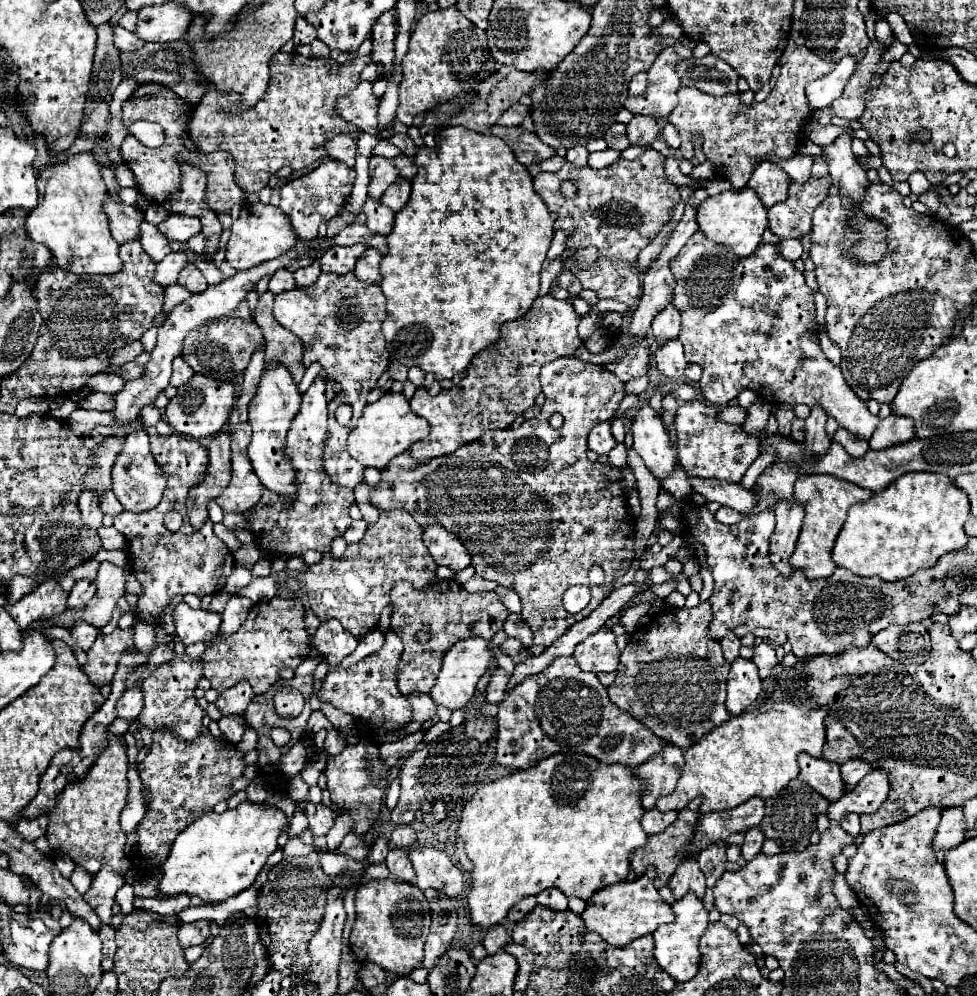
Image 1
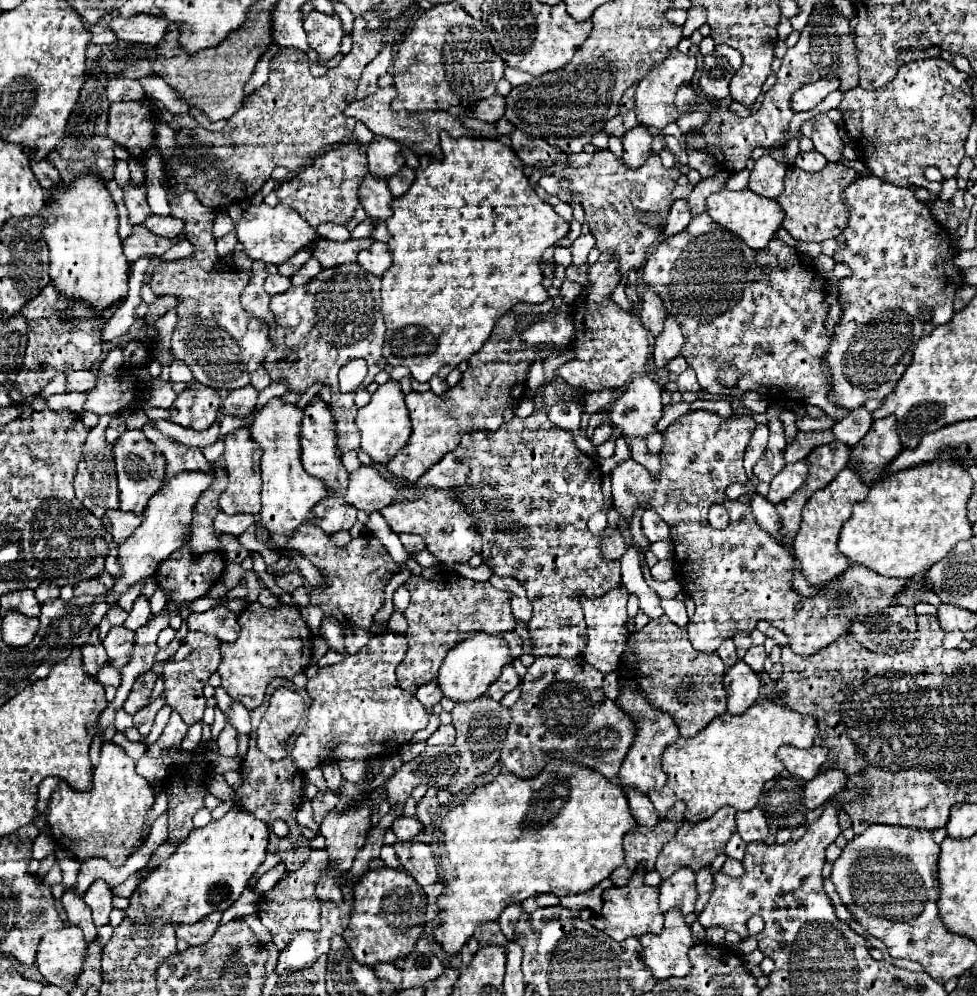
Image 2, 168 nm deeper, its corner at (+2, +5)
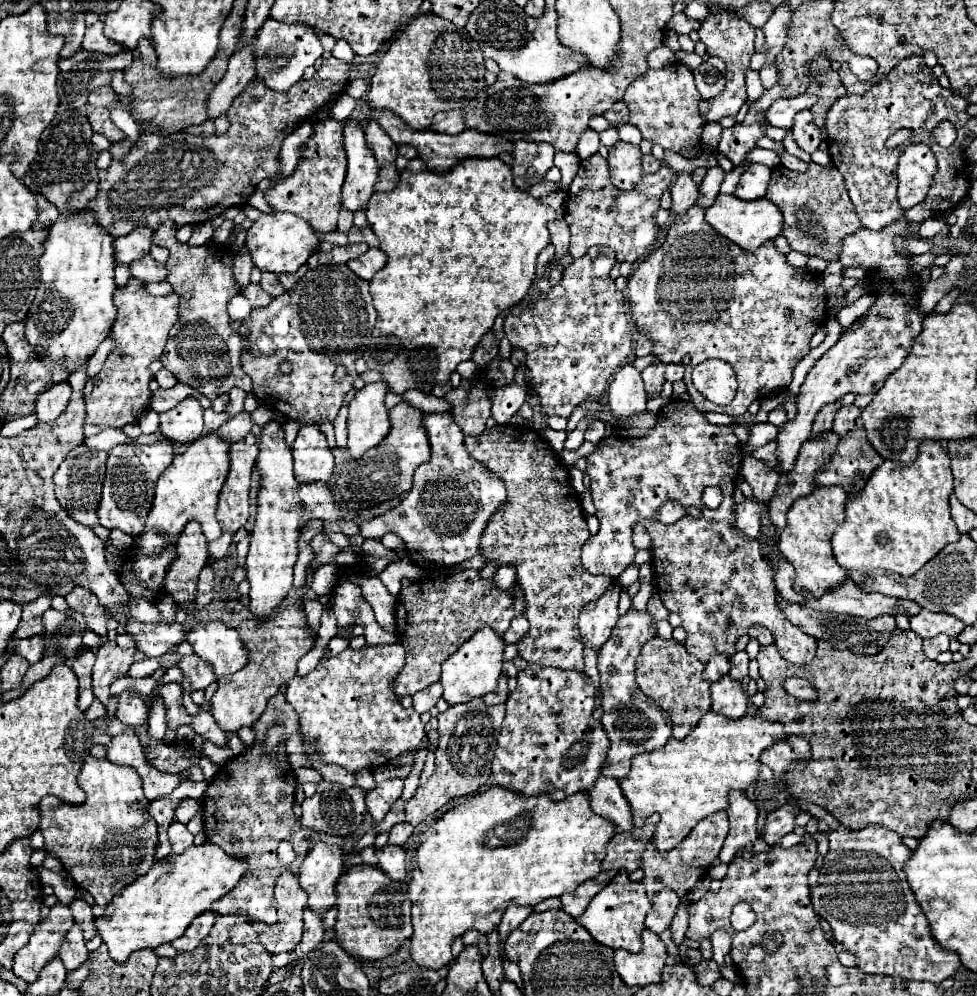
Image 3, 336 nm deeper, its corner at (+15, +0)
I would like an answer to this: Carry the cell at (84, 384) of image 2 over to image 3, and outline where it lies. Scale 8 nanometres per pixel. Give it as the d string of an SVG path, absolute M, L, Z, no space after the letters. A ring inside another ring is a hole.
M68 382L50 386L50 390L40 394L36 400L36 410L34 410L36 420L46 422L46 424L54 422L64 412L64 408L70 400L70 394L72 394L72 388Z

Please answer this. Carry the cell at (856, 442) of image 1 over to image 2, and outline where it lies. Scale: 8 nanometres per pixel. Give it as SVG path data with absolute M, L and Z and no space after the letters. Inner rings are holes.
M859 407L849 417L835 423L835 441L845 443L847 447L855 447L865 437L871 423L873 423L871 413L867 413L865 407Z

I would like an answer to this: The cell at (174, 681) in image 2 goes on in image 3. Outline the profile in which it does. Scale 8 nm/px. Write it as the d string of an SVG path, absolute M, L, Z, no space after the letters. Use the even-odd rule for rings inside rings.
M198 654L182 656L178 666L184 670L184 676L190 678L192 690L204 690L212 682L216 682L216 676L212 674L212 666L208 666L208 662L204 662Z

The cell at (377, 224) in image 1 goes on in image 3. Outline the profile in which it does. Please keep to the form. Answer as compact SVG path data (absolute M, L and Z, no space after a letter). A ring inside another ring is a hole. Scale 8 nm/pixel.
M354 116L344 122L344 148L348 154L348 174L342 186L342 204L356 212L358 208L366 208L374 194L378 162L366 144L364 126Z

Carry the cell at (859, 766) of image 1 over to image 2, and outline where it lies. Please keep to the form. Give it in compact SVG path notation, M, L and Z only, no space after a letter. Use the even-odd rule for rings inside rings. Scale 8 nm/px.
M827 769L825 773L817 775L805 787L805 797L803 797L805 807L807 809L821 807L829 797L837 795L847 787L847 777L849 775L843 769Z

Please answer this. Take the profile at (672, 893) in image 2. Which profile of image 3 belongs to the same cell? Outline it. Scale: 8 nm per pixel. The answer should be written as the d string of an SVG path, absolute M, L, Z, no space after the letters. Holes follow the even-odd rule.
M662 890L652 898L652 910L646 916L646 928L654 934L662 934L676 914L676 908L680 904L680 898L672 890Z

